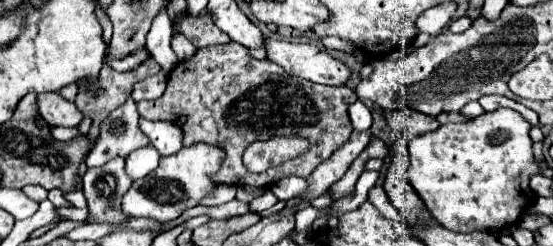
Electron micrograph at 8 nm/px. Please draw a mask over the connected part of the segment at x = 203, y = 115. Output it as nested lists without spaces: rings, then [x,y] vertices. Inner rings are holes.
[[[228,42],[222,46],[208,46],[208,48],[200,48],[196,50],[196,54],[190,60],[180,62],[168,78],[168,86],[164,96],[160,96],[158,100],[152,102],[140,102],[138,110],[140,116],[144,116],[146,120],[166,120],[176,124],[182,132],[184,132],[184,146],[196,144],[196,142],[208,142],[214,146],[220,146],[226,150],[226,158],[222,160],[220,170],[212,176],[212,182],[220,182],[220,184],[230,184],[230,186],[256,186],[256,188],[270,188],[272,184],[276,184],[278,180],[296,174],[302,178],[308,178],[308,174],[326,158],[332,156],[332,152],[336,152],[352,134],[352,124],[350,124],[350,116],[348,116],[348,106],[352,102],[356,102],[358,96],[354,90],[350,90],[348,86],[320,86],[302,78],[296,78],[292,74],[286,74],[284,68],[280,68],[278,64],[270,62],[270,60],[256,60],[248,54],[248,50],[244,46],[240,46],[238,42]],[[294,132],[294,136],[302,136],[308,138],[308,152],[280,164],[278,168],[270,168],[262,174],[252,174],[246,170],[244,162],[242,162],[242,154],[244,150],[256,142],[256,140],[270,140],[272,136],[290,136]]]

